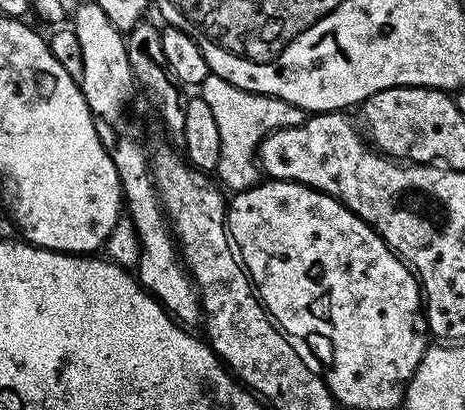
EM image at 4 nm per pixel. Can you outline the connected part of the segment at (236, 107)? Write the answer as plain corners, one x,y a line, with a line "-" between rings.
212,72
201,82
199,96
207,100
215,116
215,124
219,127
219,140
221,141
221,160
226,167
228,165
245,166
249,161
252,163
266,136
276,130
303,124
307,117
306,111
287,100
270,94
247,92

